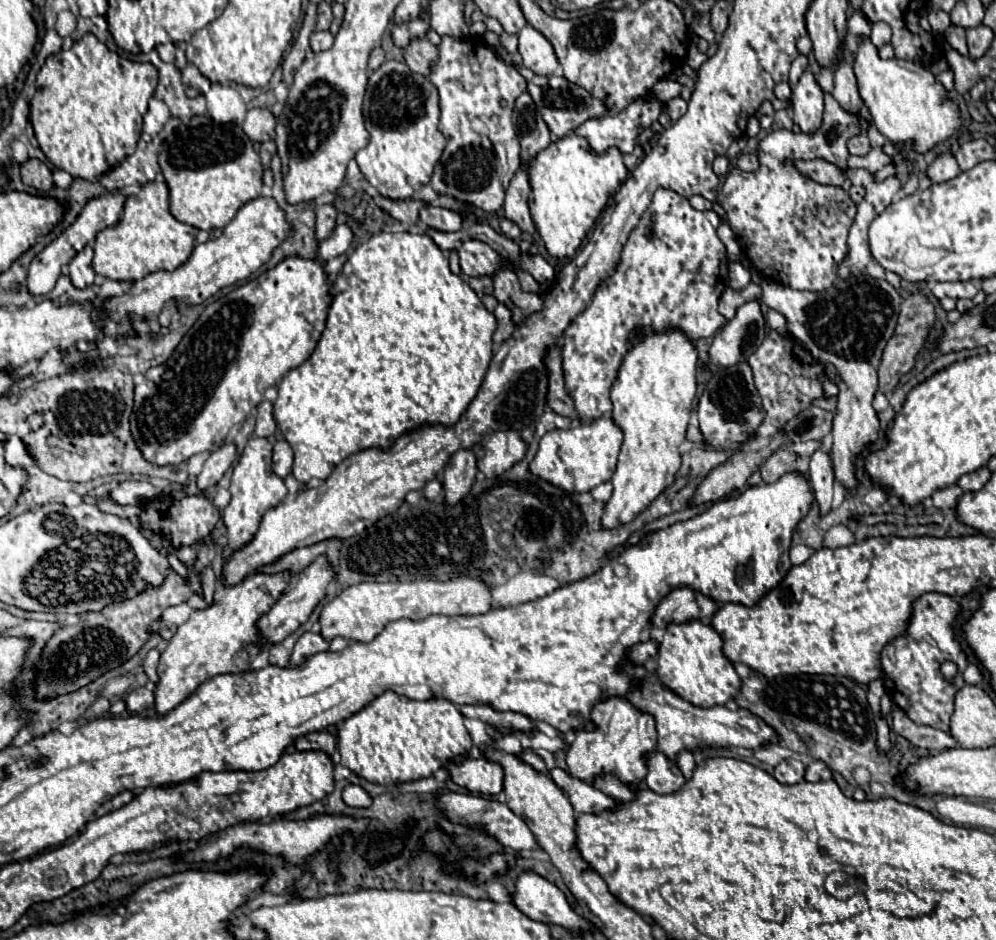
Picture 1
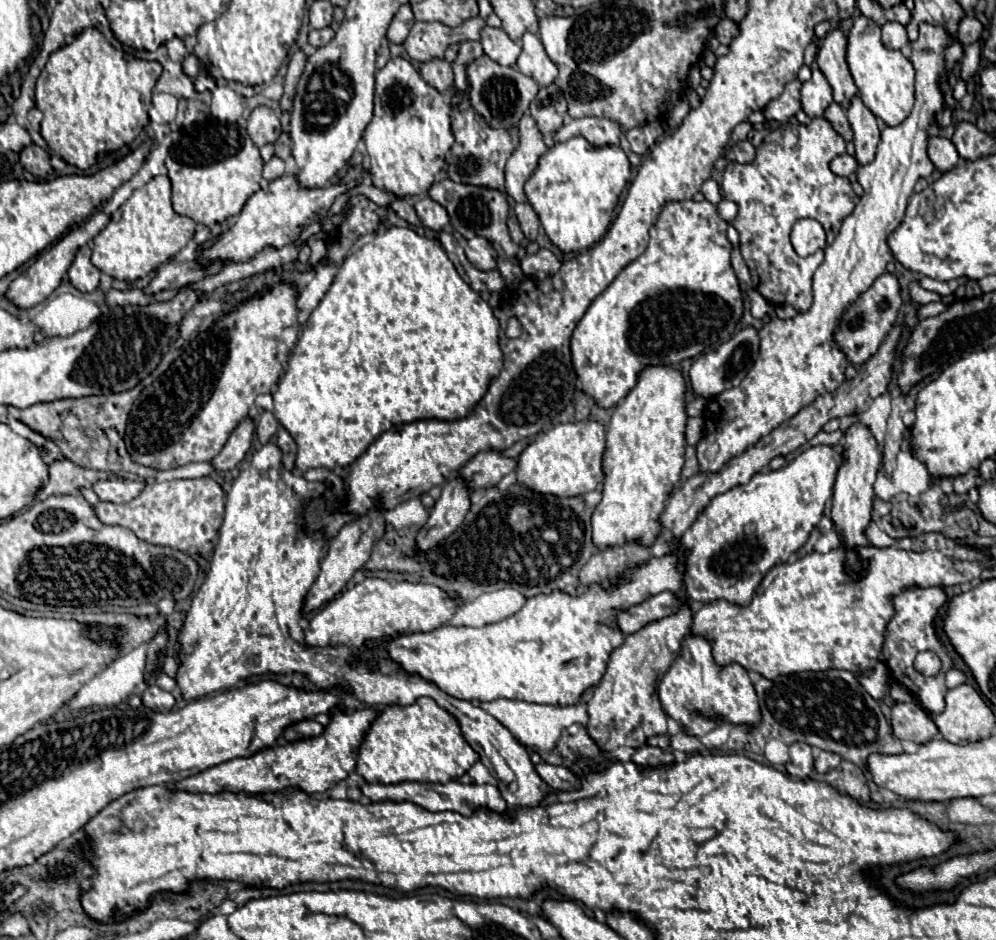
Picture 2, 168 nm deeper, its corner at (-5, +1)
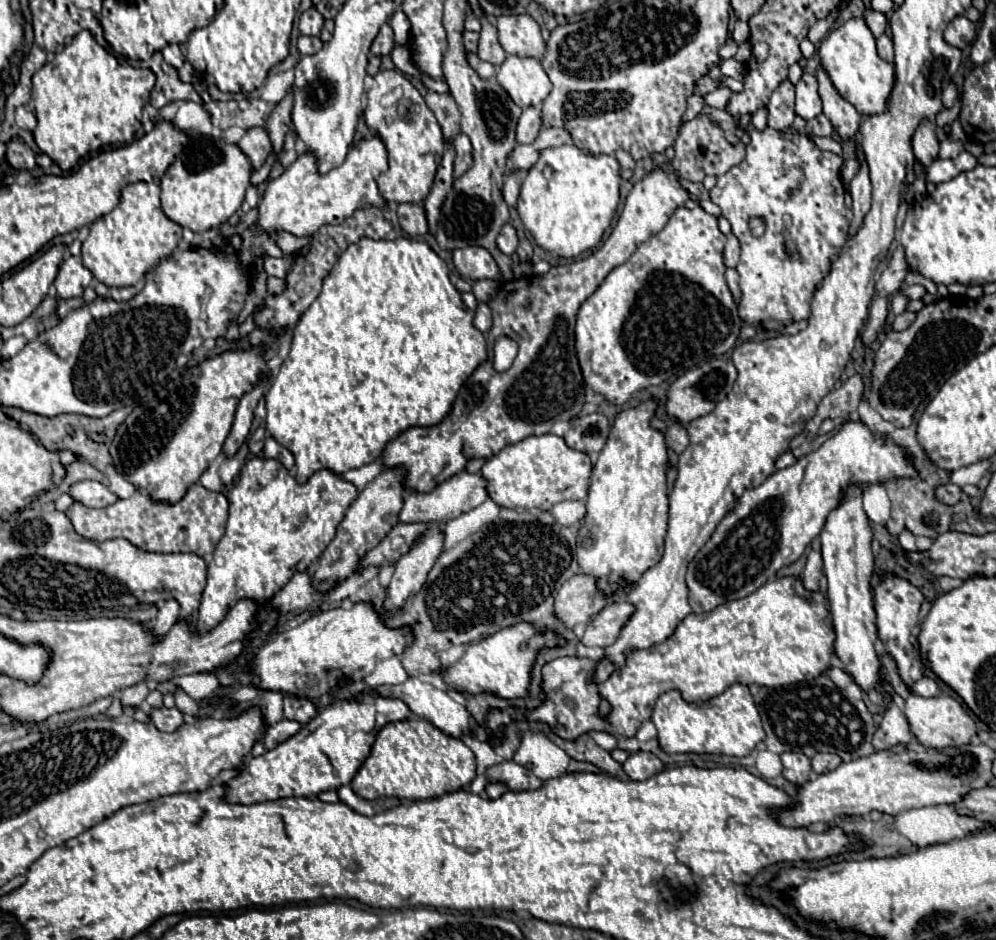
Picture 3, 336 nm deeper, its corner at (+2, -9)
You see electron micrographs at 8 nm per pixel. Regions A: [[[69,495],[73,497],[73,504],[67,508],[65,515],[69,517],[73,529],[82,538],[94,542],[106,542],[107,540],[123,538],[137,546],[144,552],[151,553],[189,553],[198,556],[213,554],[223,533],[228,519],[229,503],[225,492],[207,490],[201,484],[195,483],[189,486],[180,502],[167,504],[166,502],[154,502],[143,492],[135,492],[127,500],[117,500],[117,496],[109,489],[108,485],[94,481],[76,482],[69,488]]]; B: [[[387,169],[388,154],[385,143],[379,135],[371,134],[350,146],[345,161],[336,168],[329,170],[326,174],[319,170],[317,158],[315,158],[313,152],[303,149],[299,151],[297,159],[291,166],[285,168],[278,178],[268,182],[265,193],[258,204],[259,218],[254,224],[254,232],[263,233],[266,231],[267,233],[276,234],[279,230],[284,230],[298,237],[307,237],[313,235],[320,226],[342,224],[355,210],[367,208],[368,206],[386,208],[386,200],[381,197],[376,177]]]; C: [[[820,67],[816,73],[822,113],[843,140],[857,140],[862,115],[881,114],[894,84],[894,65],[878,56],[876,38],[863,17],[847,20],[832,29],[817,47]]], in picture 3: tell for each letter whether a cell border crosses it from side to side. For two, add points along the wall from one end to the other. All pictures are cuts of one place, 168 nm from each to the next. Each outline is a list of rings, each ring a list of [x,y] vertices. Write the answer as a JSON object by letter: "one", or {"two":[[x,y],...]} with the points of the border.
{"A":{"two":[[116,499],[113,503],[97,508],[73,501]]},"B":"one","C":{"two":[[820,67],[828,76],[833,88],[861,115]]}}

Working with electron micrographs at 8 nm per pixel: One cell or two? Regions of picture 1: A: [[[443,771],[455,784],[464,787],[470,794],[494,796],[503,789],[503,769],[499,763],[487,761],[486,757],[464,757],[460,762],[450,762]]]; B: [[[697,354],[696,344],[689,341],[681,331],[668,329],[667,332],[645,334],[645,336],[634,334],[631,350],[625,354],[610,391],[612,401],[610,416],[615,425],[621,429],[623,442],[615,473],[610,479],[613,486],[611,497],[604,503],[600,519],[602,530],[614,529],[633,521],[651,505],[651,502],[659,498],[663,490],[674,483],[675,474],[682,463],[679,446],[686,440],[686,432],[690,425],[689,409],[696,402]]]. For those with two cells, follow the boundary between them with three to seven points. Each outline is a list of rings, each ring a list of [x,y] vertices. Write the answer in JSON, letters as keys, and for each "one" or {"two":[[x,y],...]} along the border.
{"A":"one","B":"one"}

